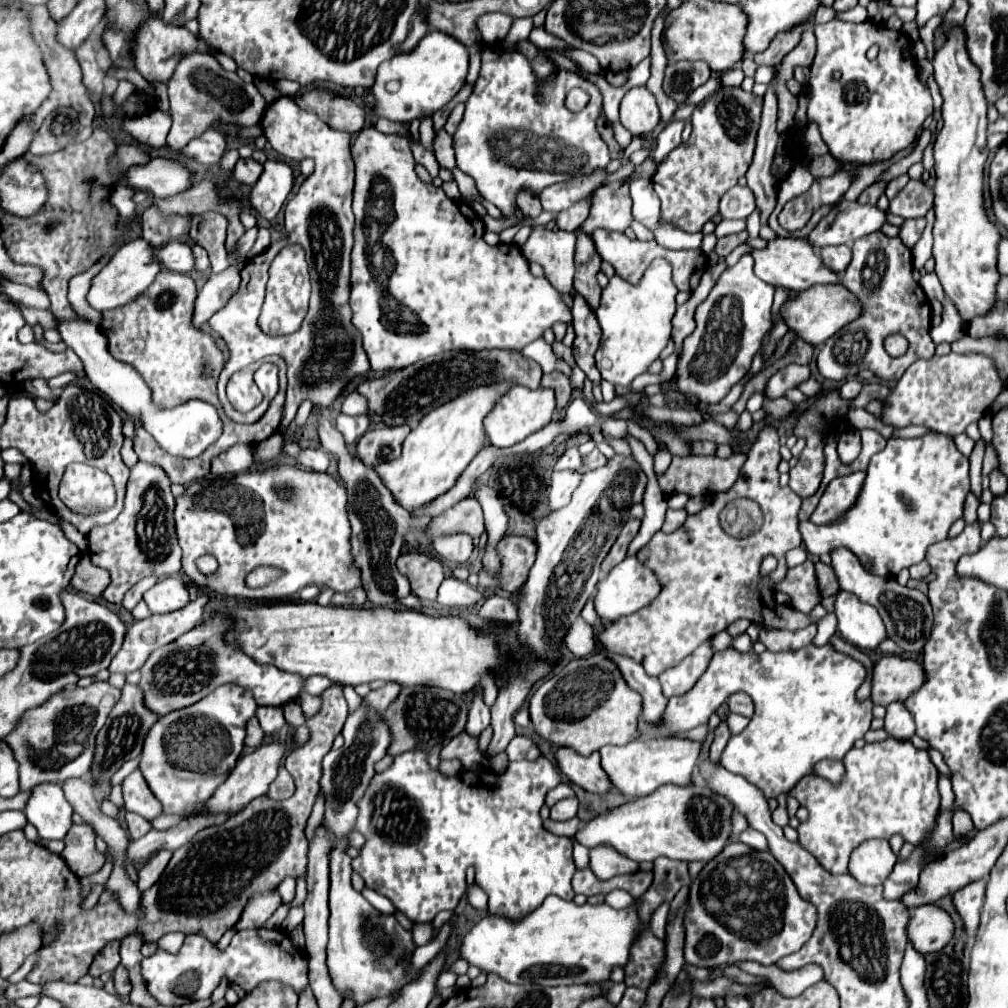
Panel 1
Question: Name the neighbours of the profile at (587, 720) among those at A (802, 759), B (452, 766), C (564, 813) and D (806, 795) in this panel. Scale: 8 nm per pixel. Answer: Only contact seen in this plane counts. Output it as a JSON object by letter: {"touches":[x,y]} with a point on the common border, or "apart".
{"A":{"touches":[638,728]},"B":"apart","C":"apart","D":"apart"}

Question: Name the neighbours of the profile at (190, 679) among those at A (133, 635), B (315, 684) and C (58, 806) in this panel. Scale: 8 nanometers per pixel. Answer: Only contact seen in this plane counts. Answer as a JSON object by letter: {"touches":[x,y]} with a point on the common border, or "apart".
{"A":{"touches":[172,641]},"B":{"touches":[301,686]},"C":"apart"}

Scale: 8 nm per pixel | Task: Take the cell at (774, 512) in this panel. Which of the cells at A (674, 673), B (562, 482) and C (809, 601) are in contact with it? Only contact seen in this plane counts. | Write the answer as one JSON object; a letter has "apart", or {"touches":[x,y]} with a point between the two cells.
{"A":{"touches":[683,658]},"B":"apart","C":{"touches":[798,609]}}

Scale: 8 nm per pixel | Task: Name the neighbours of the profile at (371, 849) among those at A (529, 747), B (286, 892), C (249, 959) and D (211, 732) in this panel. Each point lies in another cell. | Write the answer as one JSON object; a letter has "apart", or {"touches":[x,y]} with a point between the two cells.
{"A":{"touches":[526,759]},"B":"apart","C":"apart","D":"apart"}

